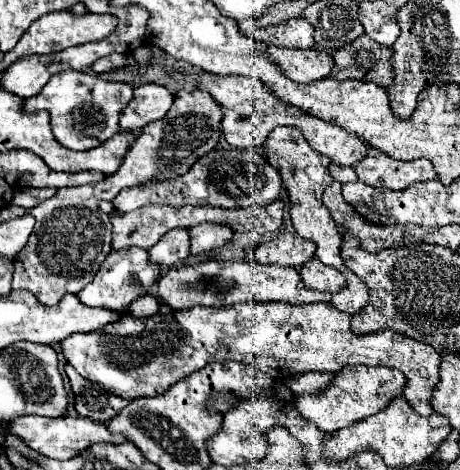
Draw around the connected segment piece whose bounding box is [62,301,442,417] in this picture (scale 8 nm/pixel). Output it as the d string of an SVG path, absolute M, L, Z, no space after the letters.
M280 301L270 303L238 303L230 307L192 307L186 311L166 311L162 309L154 317L148 319L132 319L122 317L122 321L110 323L94 333L74 333L62 341L64 359L88 381L102 385L108 393L114 393L122 399L138 399L138 397L158 397L166 393L174 383L188 377L190 373L202 369L212 361L240 361L252 365L254 369L272 375L274 379L300 375L308 371L330 371L338 373L338 369L346 365L386 365L398 369L406 375L408 383L404 387L404 399L412 405L412 409L426 417L434 413L430 405L432 391L440 381L440 363L438 351L428 345L414 341L394 329L382 329L368 335L354 335L350 331L350 315L326 303L312 305L286 305Z

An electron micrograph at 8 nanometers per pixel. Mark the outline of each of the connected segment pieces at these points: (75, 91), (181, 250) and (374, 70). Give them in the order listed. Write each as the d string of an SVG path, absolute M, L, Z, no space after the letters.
M62 71L54 75L52 81L46 83L38 95L24 101L24 111L48 111L56 141L68 149L86 151L98 147L120 131L118 119L130 99L132 87L126 83L104 81L90 73Z
M172 229L158 241L154 247L148 249L150 261L158 265L176 265L190 255L190 237L188 229Z
M362 35L334 53L336 67L330 77L362 79L364 75L368 81L380 87L388 87L394 79L390 55L392 55L390 47L382 47L368 35Z

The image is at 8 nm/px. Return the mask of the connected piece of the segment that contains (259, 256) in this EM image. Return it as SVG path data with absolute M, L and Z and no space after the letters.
M282 233L280 237L262 243L254 249L254 261L258 263L274 263L282 267L302 267L316 253L316 245L312 241L302 239L296 233Z

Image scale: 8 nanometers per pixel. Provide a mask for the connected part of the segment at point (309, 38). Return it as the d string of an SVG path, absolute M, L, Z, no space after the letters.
M296 17L296 19L290 19L280 25L256 29L252 33L252 37L262 43L270 41L270 45L284 47L284 49L310 49L310 47L314 47L314 27L304 17Z

